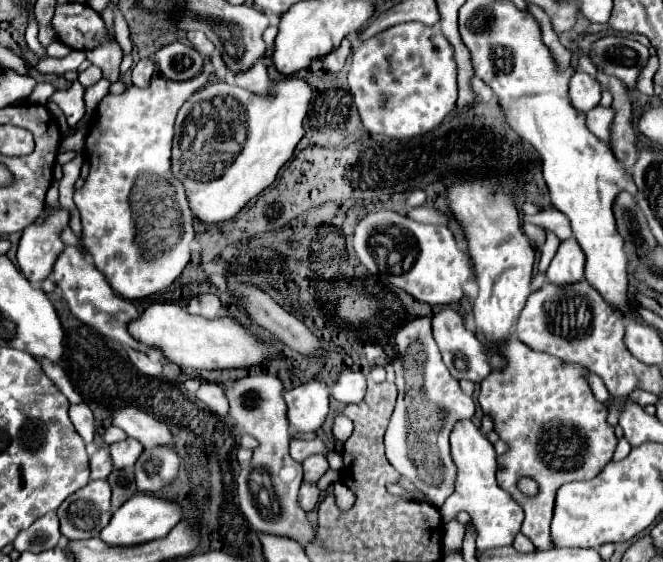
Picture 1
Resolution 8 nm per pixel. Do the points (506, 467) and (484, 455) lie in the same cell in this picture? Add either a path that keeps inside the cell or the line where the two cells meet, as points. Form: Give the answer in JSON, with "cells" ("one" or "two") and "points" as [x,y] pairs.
{"cells":"two","points":[[498,456],[496,457],[497,484],[503,490],[509,492],[514,501],[517,501],[524,510],[524,520],[520,531]]}

